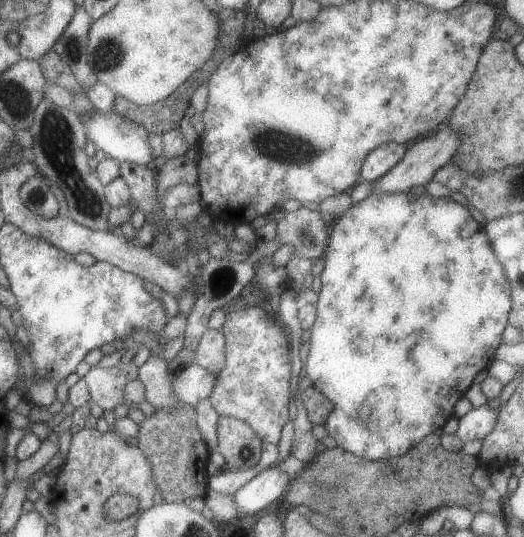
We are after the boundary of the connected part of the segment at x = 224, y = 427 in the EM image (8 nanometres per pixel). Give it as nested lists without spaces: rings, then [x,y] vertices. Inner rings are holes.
[[[220,416],[217,436],[218,451],[225,457],[225,468],[248,469],[259,463],[264,442],[245,421]]]

